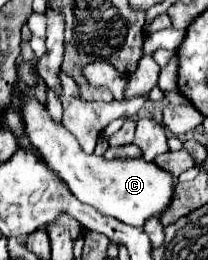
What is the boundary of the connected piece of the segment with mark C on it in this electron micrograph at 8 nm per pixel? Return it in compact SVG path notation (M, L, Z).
M23 100L21 116L25 120L25 130L31 144L43 156L47 166L59 174L61 180L65 180L65 184L71 188L71 194L79 202L99 208L101 214L113 216L135 228L145 226L149 218L163 214L165 208L169 208L177 178L165 168L159 168L155 162L147 162L143 158L105 160L97 154L85 154L71 132L67 132L65 126L55 124L49 112L37 100Z

